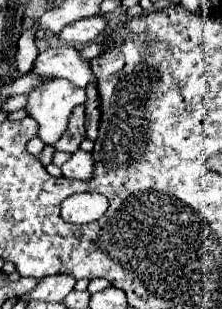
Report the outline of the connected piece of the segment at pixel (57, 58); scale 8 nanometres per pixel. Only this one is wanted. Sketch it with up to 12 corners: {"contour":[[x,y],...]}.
{"contour":[[75,47],[47,49],[33,63],[43,79],[63,77],[77,87],[93,81]]}

